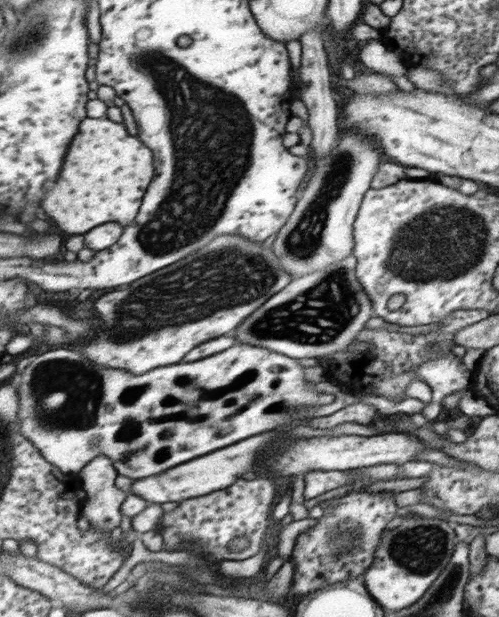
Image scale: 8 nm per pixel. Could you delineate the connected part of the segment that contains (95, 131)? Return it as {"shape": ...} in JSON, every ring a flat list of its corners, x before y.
{"shape":[[87,118,77,142,73,142,59,186,45,200,45,210,71,234,87,234,107,222,131,226,155,176,155,152,143,140,131,136,125,124,109,118]]}

